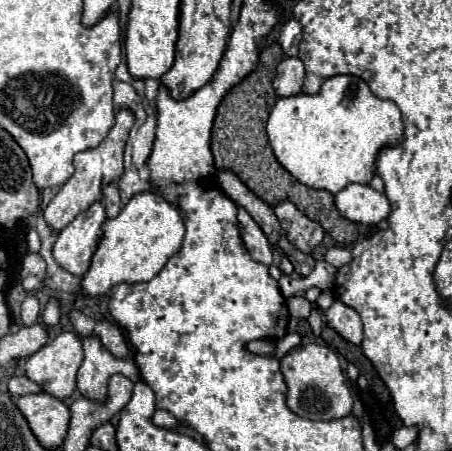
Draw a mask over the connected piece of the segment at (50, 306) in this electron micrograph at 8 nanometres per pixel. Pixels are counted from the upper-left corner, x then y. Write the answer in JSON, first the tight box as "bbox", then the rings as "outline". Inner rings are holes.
{"bbox":[42,300,60,326],"outline":[[[50,300],[50,302],[46,304],[46,308],[44,308],[44,312],[42,312],[42,320],[44,320],[46,326],[58,324],[58,320],[60,320],[60,308],[58,308],[58,302],[56,302],[56,300]]]}

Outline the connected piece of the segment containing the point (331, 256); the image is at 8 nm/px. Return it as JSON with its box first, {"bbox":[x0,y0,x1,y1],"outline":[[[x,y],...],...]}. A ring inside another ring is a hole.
{"bbox":[326,248,352,268],"outline":[[[330,248],[330,250],[326,252],[326,262],[330,262],[330,264],[336,266],[336,268],[348,264],[350,260],[352,260],[352,254],[350,254],[348,248]]]}

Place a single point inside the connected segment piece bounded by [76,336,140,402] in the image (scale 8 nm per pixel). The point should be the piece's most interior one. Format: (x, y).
(98, 366)

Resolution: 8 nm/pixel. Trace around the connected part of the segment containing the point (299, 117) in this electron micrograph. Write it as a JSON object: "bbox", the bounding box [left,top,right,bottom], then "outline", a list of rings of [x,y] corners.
{"bbox":[266,74,404,194],"outline":[[[338,74],[328,78],[318,94],[296,94],[288,98],[280,98],[268,118],[266,124],[270,146],[278,158],[278,162],[304,186],[328,190],[338,194],[348,184],[368,184],[374,178],[374,164],[382,148],[394,146],[396,136],[400,134],[400,144],[404,142],[404,124],[400,118],[400,110],[392,100],[382,100],[372,94],[368,84],[350,74]]]}

